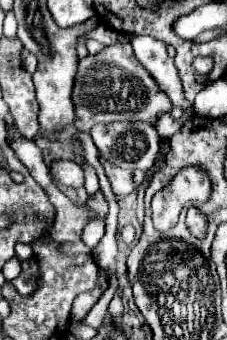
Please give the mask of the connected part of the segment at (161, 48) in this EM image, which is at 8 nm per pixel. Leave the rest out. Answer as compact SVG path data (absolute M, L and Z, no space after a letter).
M138 35L138 37L134 37L132 47L134 47L136 59L158 81L158 85L162 87L162 91L172 99L172 105L174 107L188 109L190 103L184 97L184 91L182 91L182 83L180 83L176 65L168 57L168 51L166 51L168 43L164 43L160 39L154 39L154 37Z

